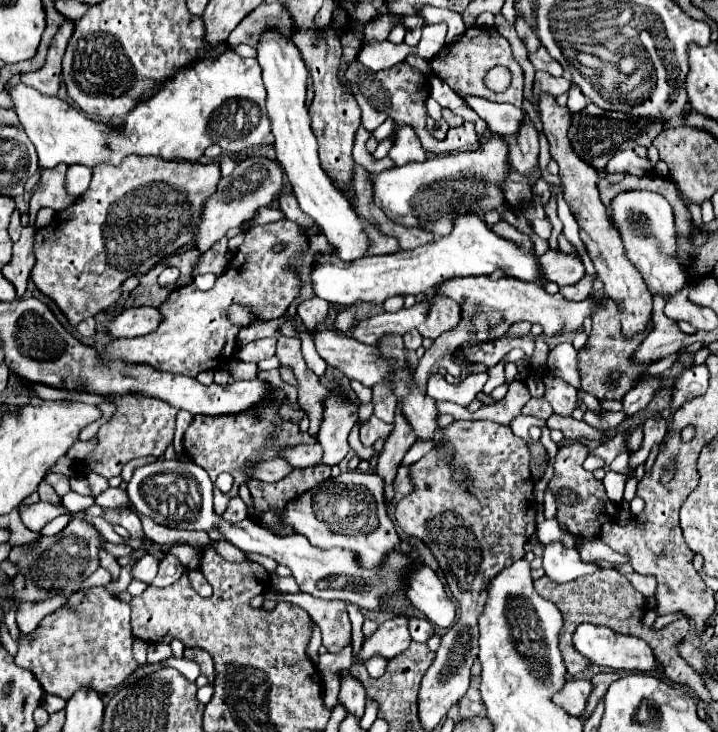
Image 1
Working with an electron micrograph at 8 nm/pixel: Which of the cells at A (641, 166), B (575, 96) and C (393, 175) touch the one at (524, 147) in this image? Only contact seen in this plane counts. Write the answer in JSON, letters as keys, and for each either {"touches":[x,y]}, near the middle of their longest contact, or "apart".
{"A":"apart","B":"apart","C":{"touches":[509,150]}}

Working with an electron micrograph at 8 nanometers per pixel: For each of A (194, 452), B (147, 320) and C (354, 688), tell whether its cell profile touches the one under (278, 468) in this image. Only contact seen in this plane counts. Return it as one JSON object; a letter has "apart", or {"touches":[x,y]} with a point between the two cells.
{"A":{"touches":[263,461]},"B":"apart","C":"apart"}

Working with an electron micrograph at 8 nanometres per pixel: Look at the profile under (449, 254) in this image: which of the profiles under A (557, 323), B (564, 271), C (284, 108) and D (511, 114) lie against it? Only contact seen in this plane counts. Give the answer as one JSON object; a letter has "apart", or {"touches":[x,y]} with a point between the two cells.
{"A":{"touches":[532,283]},"B":{"touches":[544,274]},"C":{"touches":[348,260]},"D":"apart"}

